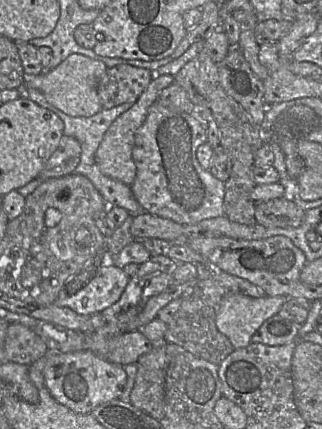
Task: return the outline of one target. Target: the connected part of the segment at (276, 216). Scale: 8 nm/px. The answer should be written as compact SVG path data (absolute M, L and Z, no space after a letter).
M284 196L255 202L256 223L264 227L298 227L304 215L302 208Z

